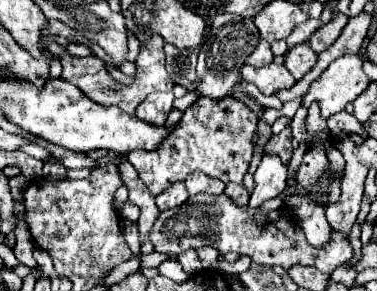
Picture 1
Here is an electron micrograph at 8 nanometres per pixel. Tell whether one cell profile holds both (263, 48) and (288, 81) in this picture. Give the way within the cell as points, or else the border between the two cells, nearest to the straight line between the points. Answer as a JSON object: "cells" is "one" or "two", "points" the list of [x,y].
{"cells":"two","points":[[246,64],[251,65],[252,67],[260,68],[265,67],[266,65],[269,65],[273,62]]}

